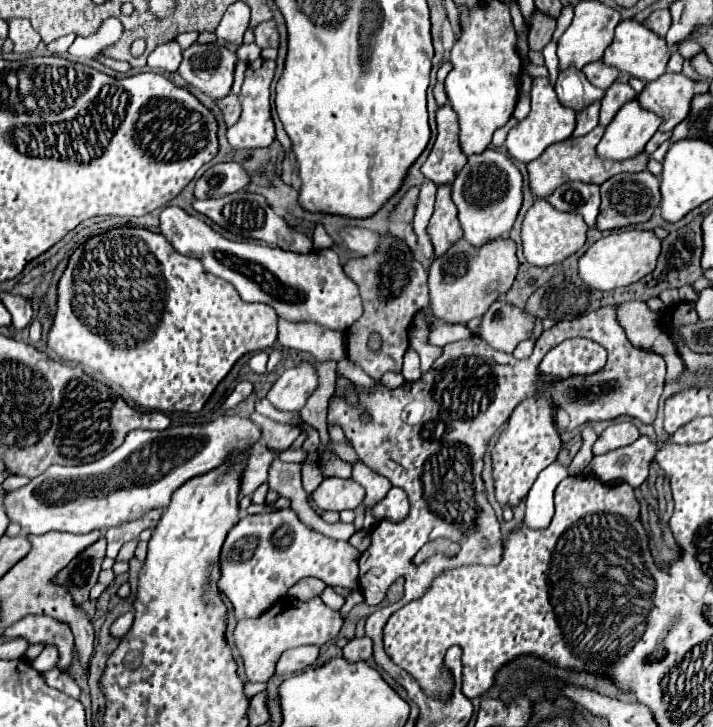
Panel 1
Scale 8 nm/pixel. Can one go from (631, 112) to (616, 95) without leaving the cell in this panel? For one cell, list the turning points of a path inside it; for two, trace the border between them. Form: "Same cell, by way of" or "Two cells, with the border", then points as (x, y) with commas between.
Two cells, with the border (605, 128), (626, 103), (637, 98)

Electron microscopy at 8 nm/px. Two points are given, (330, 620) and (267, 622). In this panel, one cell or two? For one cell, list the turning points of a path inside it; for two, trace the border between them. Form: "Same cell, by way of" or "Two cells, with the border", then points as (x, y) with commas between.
Same cell, by way of (268, 631)

